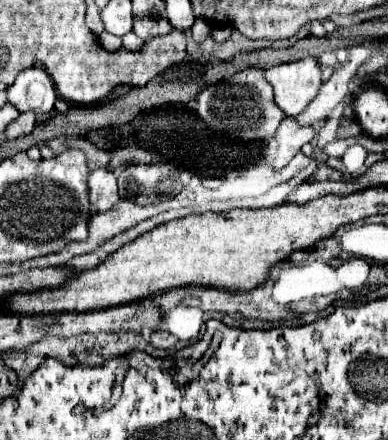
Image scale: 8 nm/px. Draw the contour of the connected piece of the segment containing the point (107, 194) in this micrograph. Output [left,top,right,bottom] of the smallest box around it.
[88,167,120,211]

